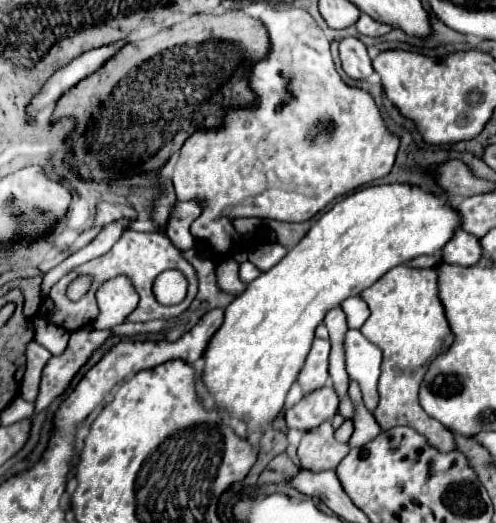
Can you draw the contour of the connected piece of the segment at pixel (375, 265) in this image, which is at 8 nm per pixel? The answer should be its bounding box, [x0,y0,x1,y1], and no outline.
[204,183,460,433]

